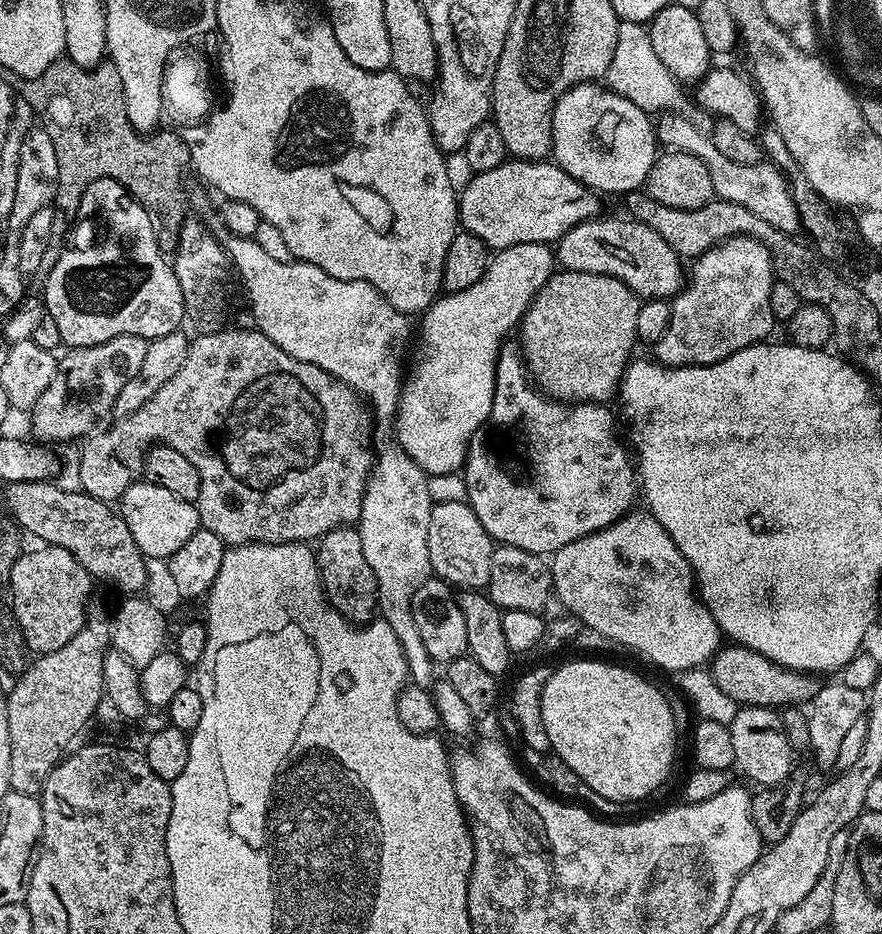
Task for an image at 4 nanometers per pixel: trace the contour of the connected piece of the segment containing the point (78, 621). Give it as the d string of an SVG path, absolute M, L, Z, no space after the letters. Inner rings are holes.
M53 544L36 547L40 548L33 552L21 551L8 571L6 584L12 587L10 607L16 626L24 635L25 645L31 651L33 648L33 653L43 654L66 646L66 642L82 630L94 581L70 550L62 550Z

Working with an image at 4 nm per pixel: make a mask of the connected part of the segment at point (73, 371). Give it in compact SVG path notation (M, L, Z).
M119 336L98 346L68 348L65 356L59 357L54 382L46 386L42 398L30 409L31 416L34 415L30 430L38 430L42 442L50 438L50 446L60 446L63 440L76 440L79 436L95 433L96 423L104 415L107 417L116 405L122 386L142 370L147 345L147 340L137 336Z

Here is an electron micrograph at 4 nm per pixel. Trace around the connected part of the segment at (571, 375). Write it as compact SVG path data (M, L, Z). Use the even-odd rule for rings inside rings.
M556 270L529 303L528 309L525 310L524 316L521 317L518 325L518 332L520 332L518 347L524 357L524 363L528 365L529 377L534 381L536 387L545 396L551 396L553 400L562 400L565 402L608 402L611 396L613 399L617 395L620 387L620 380L623 378L624 372L633 359L634 353L632 353L632 347L637 347L638 344L636 327L638 326L638 310L640 309L641 303L641 297L636 296L634 290L630 290L630 286L626 286L626 282L622 282L613 276L590 274L589 272Z

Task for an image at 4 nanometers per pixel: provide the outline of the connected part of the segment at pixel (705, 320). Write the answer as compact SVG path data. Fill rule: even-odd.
M731 236L729 240L725 240L722 244L713 244L710 250L706 250L700 256L695 257L691 264L690 275L687 277L684 287L675 296L671 297L670 326L666 326L666 334L662 334L662 338L654 346L654 352L656 352L654 356L659 363L669 368L681 368L684 364L717 364L726 358L730 358L730 354L734 354L751 344L767 341L771 337L768 335L771 334L772 327L774 327L772 311L770 310L770 290L774 283L774 269L772 267L772 250L769 245L758 242L749 236Z

